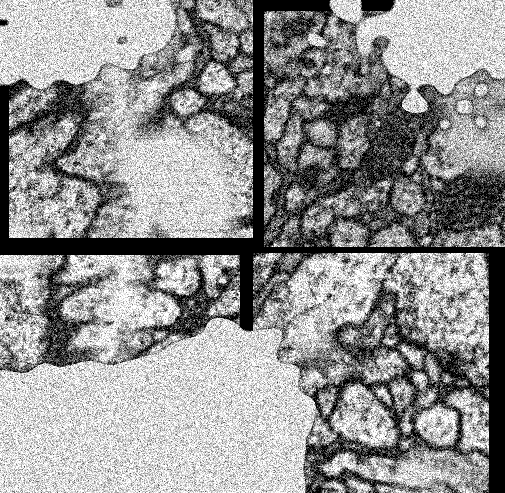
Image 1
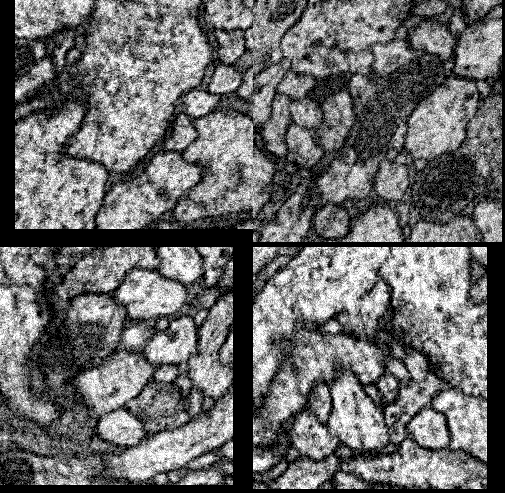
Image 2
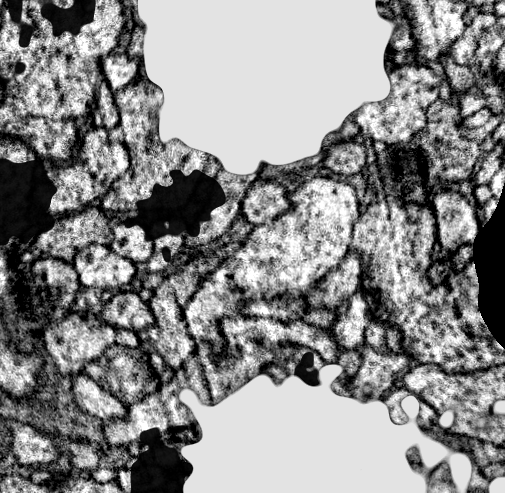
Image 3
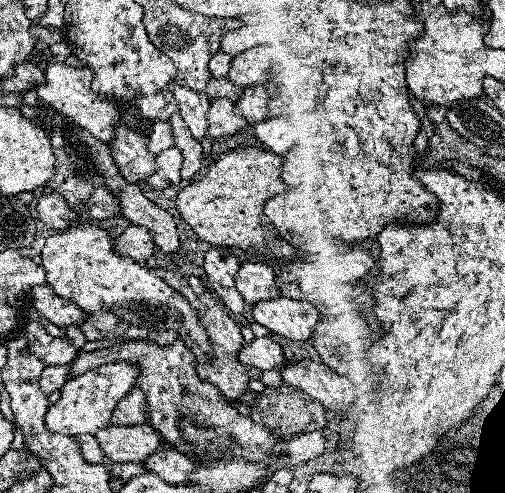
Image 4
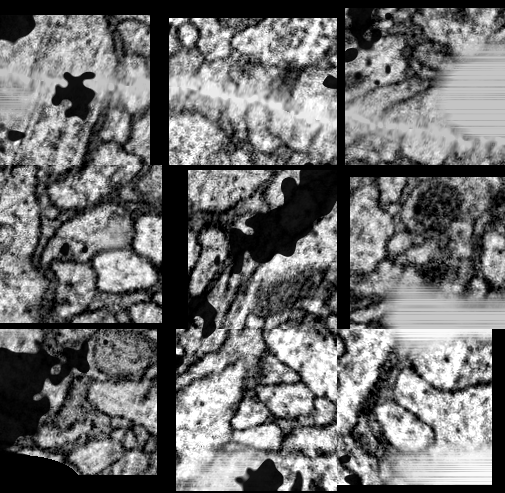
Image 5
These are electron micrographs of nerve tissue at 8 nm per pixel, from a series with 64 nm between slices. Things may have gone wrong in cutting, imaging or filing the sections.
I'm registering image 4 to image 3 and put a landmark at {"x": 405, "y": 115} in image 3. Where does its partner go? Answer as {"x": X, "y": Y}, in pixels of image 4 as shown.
{"x": 6, "y": 163}

